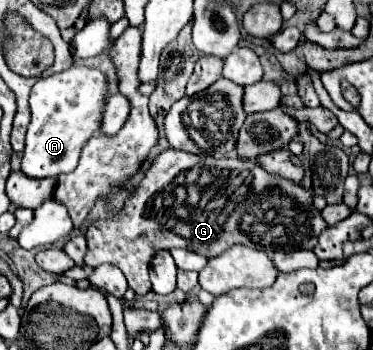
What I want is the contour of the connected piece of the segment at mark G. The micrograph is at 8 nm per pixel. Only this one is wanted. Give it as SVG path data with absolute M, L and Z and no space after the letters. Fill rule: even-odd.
M167 149L151 163L145 179L139 189L125 201L125 209L113 219L101 219L93 223L87 237L87 255L85 263L89 267L99 267L103 263L115 265L127 277L129 287L137 295L145 295L151 291L149 281L149 261L157 251L171 251L173 247L191 249L203 257L215 257L227 251L231 245L241 243L253 249L263 249L265 253L275 251L295 251L295 249L315 249L317 237L325 229L325 221L321 213L313 207L311 191L301 185L287 181L277 175L269 175L255 161L243 159L215 159L211 155L193 155L179 149ZM259 199L269 199L267 207L257 207Z

